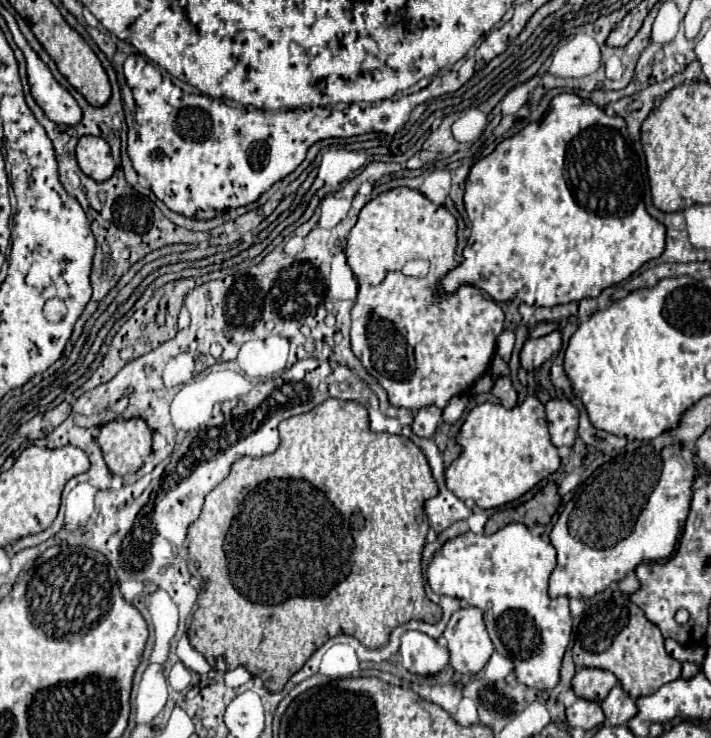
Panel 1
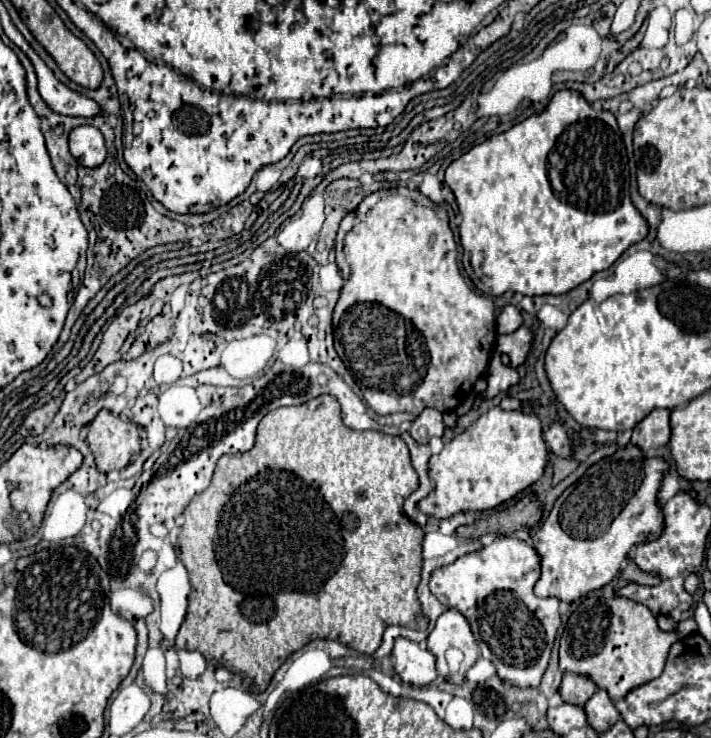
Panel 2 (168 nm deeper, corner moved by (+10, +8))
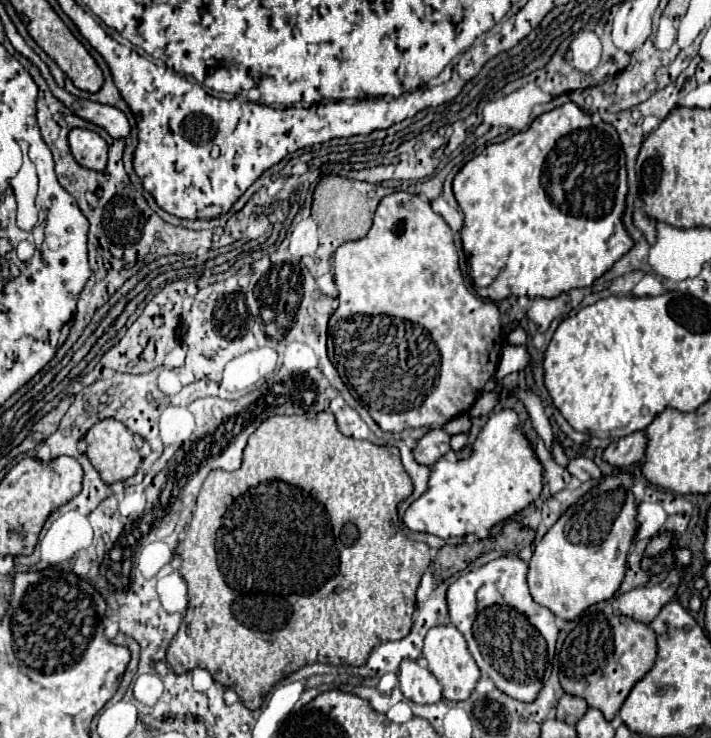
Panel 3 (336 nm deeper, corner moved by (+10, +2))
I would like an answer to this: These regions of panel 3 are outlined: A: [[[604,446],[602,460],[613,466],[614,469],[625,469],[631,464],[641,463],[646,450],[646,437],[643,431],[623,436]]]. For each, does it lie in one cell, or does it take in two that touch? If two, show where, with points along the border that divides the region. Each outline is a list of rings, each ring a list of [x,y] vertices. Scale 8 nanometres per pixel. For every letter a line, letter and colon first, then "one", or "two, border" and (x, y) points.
A: one

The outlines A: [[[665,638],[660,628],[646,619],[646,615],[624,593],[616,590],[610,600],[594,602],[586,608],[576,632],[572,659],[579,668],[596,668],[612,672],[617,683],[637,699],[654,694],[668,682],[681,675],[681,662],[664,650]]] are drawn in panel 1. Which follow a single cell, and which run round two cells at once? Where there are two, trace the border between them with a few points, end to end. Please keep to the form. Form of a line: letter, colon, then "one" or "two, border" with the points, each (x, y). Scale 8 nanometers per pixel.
A: one

